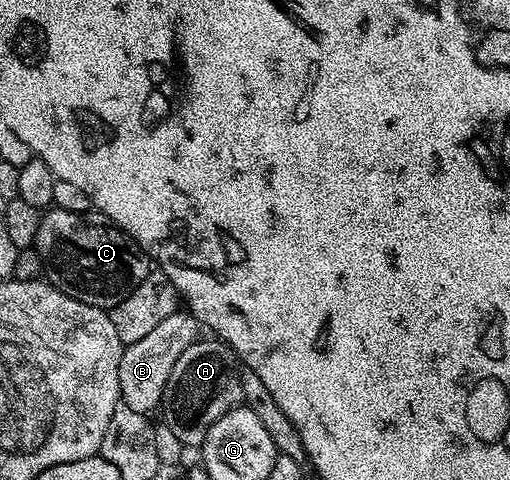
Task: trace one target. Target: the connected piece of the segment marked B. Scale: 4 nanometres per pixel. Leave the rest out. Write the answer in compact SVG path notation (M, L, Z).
M179 308L168 320L163 320L148 336L136 340L136 344L125 347L120 356L120 402L132 408L132 412L149 415L150 410L157 411L162 404L164 388L176 360L184 356L186 349L199 341L200 323L193 314Z

